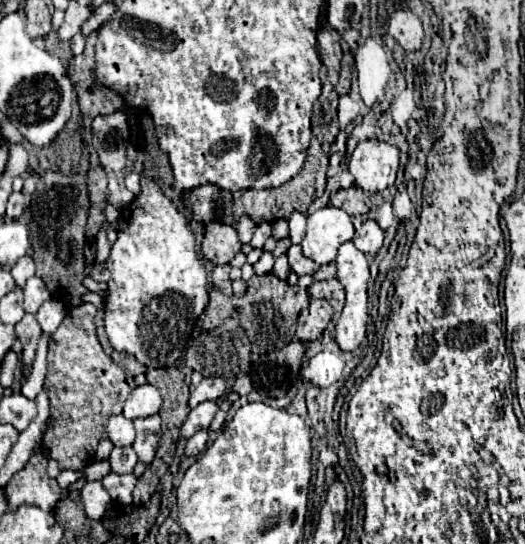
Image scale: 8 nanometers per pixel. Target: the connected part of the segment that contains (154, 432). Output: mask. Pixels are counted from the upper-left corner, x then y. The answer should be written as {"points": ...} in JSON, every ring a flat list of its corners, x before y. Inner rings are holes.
{"points":[[153,414,153,416,147,416,147,418,135,418,133,424,135,424,135,430,137,430,133,450,137,452,139,462,149,464,155,458,155,450,157,450,157,444,159,444,161,418,159,418,159,414]]}

